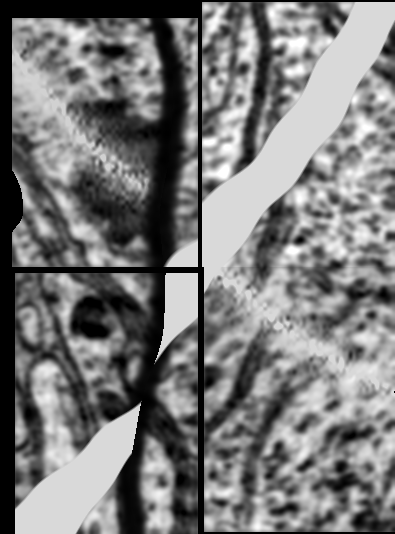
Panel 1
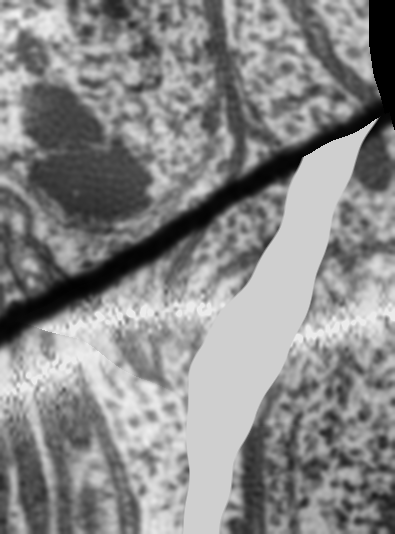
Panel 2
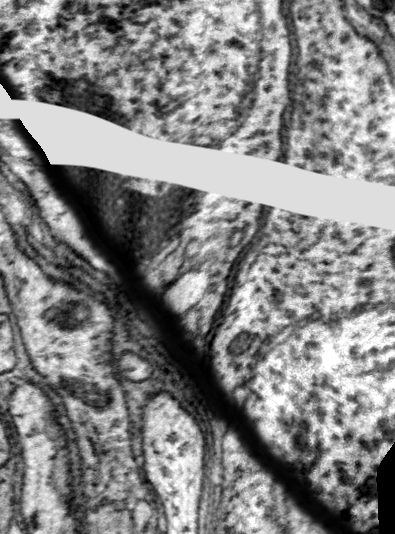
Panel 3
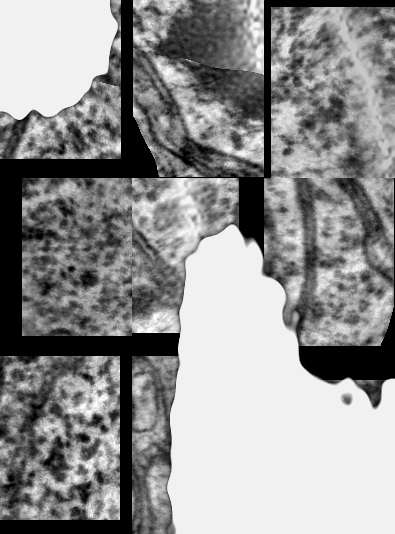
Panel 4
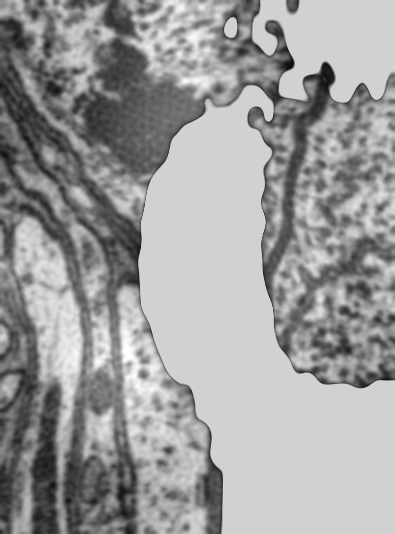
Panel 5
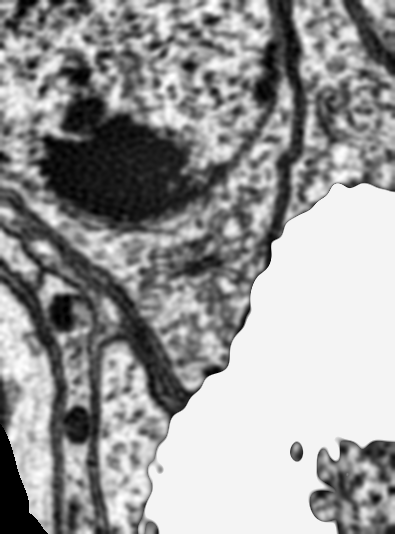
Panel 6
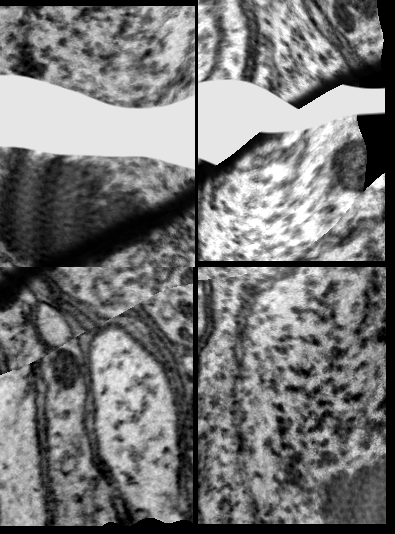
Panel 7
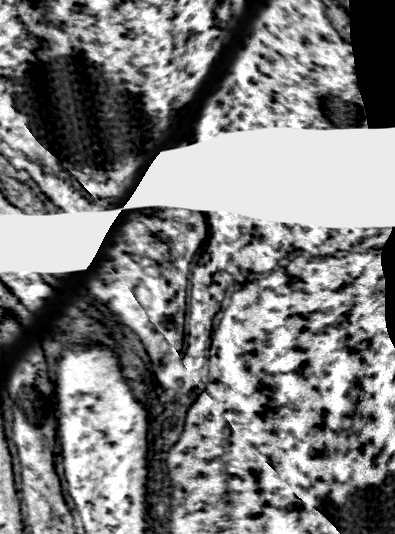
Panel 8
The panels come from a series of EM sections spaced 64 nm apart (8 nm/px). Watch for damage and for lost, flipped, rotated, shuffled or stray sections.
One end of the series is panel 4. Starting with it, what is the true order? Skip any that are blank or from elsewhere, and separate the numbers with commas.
4, 3, 1, 7, 8, 6, 5, 2

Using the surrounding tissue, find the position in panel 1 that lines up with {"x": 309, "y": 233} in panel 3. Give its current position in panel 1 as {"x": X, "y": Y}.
{"x": 329, "y": 220}

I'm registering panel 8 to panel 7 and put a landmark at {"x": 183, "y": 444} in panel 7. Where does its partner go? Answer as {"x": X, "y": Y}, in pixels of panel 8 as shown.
{"x": 148, "y": 495}

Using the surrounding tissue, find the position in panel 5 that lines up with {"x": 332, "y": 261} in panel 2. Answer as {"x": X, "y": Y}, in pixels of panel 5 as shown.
{"x": 369, "y": 251}

